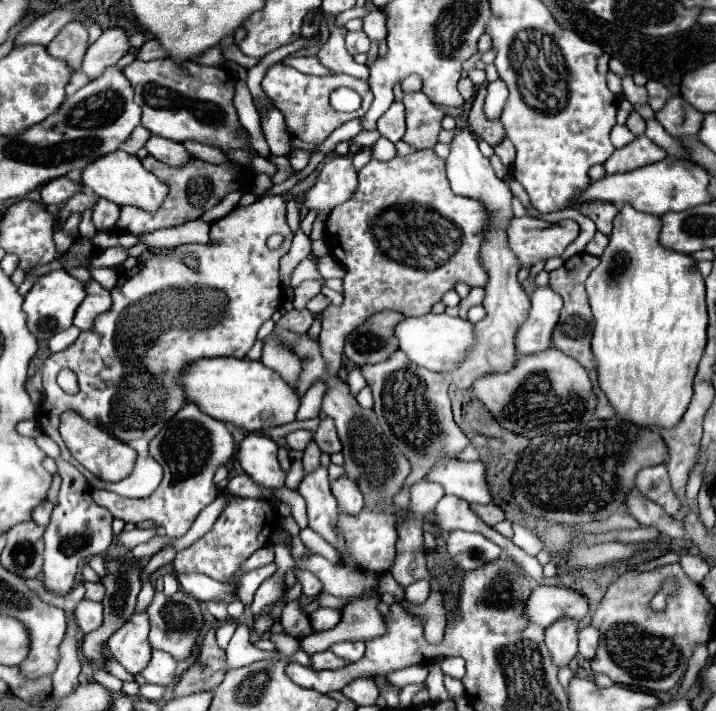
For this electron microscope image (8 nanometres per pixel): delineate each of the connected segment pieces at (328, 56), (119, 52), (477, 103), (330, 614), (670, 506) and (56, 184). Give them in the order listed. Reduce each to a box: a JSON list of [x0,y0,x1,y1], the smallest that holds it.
[[318,13,368,79],[82,27,130,79],[468,85,506,147],[310,607,340,631],[636,463,680,515],[40,177,84,205]]

